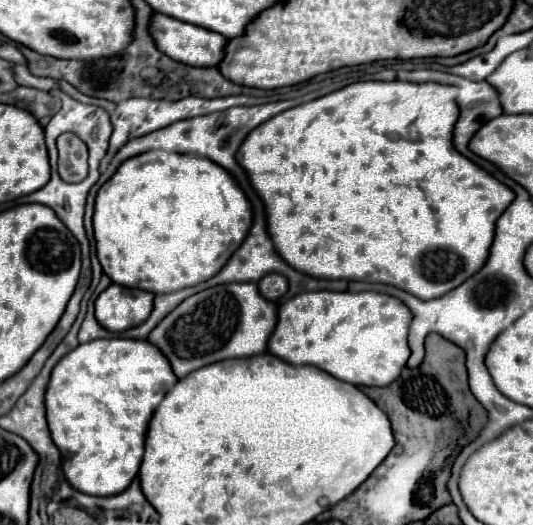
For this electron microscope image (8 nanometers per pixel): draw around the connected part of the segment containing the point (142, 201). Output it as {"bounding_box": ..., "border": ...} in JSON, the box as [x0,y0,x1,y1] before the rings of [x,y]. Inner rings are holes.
{"bounding_box":[93,150,253,294],"border":[[[151,150],[151,152],[143,152],[139,156],[133,156],[133,158],[125,160],[117,168],[117,172],[97,192],[95,214],[93,214],[93,228],[97,232],[97,256],[99,256],[99,262],[101,262],[103,270],[105,270],[105,274],[115,284],[143,288],[143,290],[149,290],[149,292],[155,292],[155,294],[175,292],[179,288],[195,286],[195,284],[205,282],[211,276],[215,276],[215,272],[219,272],[219,268],[223,268],[223,264],[227,264],[227,260],[231,258],[235,248],[239,248],[239,244],[245,240],[251,224],[253,224],[253,208],[251,208],[251,202],[249,202],[247,194],[237,184],[235,176],[231,176],[229,172],[225,172],[223,166],[211,162],[205,156],[199,156],[199,154],[177,154],[177,152],[165,152],[165,150]]]}

